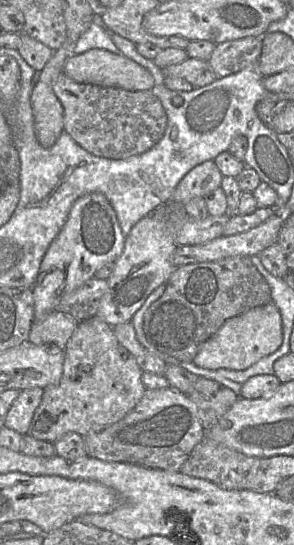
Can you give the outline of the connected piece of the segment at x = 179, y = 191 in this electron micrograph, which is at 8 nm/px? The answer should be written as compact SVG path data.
M213 160L205 161L184 175L170 200L185 205L194 197L204 197L221 185L223 175Z

